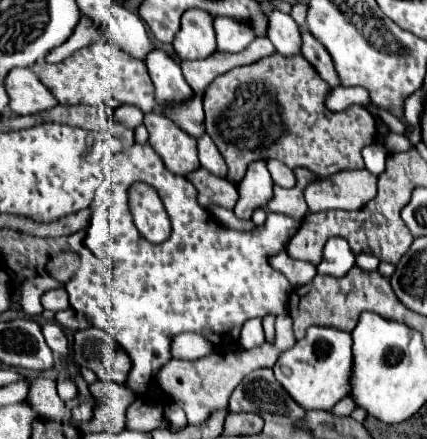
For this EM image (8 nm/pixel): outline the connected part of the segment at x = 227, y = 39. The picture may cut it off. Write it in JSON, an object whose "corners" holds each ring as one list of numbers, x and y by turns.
{"corners":[[215,18,213,22,215,36,217,36,217,52,241,52,249,46,249,42,255,40,253,30,247,24,237,24,237,20,229,18]]}

